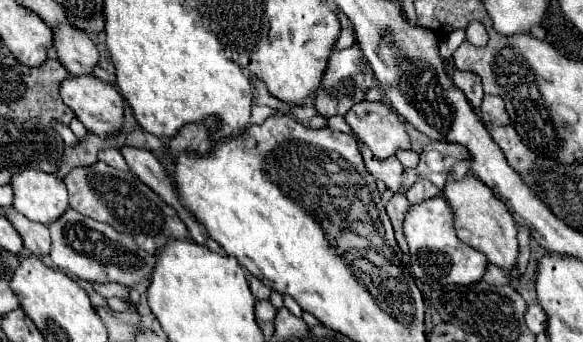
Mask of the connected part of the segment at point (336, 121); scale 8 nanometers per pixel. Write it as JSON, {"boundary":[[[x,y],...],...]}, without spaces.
{"boundary":[[[333,116],[327,120],[327,127],[337,130],[343,133],[352,134],[356,139],[358,146],[363,146],[363,143],[357,138],[357,136],[352,132],[349,125],[345,122],[344,117],[342,116]]]}

